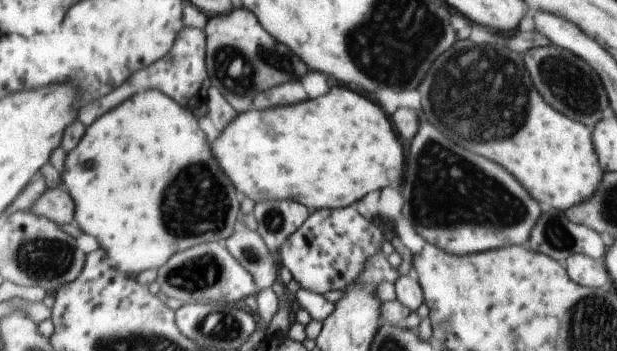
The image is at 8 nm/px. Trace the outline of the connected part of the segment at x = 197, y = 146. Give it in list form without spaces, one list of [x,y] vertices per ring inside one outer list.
[[[152,90],[152,92],[142,92],[140,96],[134,96],[132,100],[120,104],[120,108],[114,108],[112,112],[104,114],[100,120],[96,120],[96,124],[88,126],[83,138],[79,144],[67,155],[65,162],[60,170],[62,188],[72,196],[75,203],[75,221],[78,223],[81,232],[91,235],[98,241],[107,255],[107,260],[113,268],[138,278],[144,272],[155,269],[162,269],[176,254],[190,250],[200,245],[209,243],[221,243],[228,241],[235,233],[236,222],[240,216],[240,206],[242,196],[237,192],[236,186],[232,184],[232,180],[224,174],[224,170],[213,156],[208,138],[204,134],[204,130],[200,128],[198,120],[192,114],[192,110],[183,108],[178,102],[174,102],[170,96],[160,90]]]

